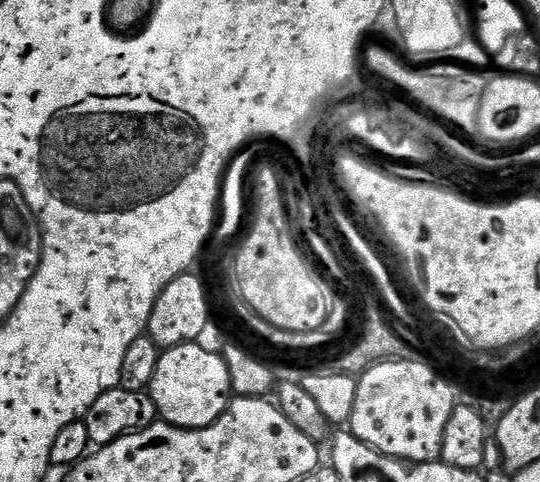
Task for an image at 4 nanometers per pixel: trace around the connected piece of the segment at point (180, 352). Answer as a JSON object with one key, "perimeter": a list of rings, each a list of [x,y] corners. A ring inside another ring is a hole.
{"perimeter":[[[200,342],[179,344],[161,351],[150,395],[159,419],[165,424],[173,424],[176,428],[205,428],[228,409],[233,399],[230,370],[226,370],[223,355],[202,345]]]}

